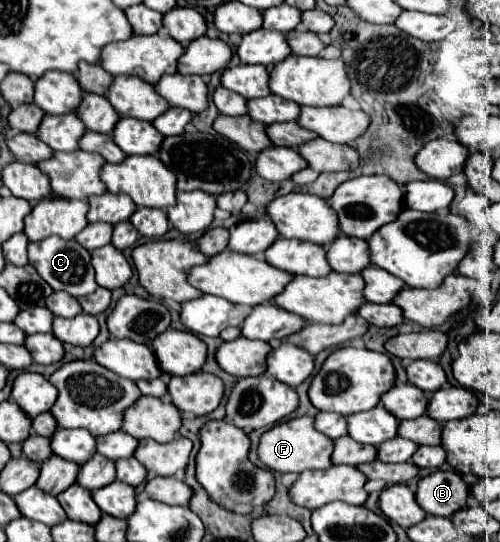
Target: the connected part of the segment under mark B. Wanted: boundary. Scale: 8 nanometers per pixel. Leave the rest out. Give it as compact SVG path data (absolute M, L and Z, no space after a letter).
M435 471L419 479L417 493L415 493L415 499L423 507L423 511L429 515L439 515L439 517L451 517L455 511L467 507L467 497L469 497L469 485L455 471Z

